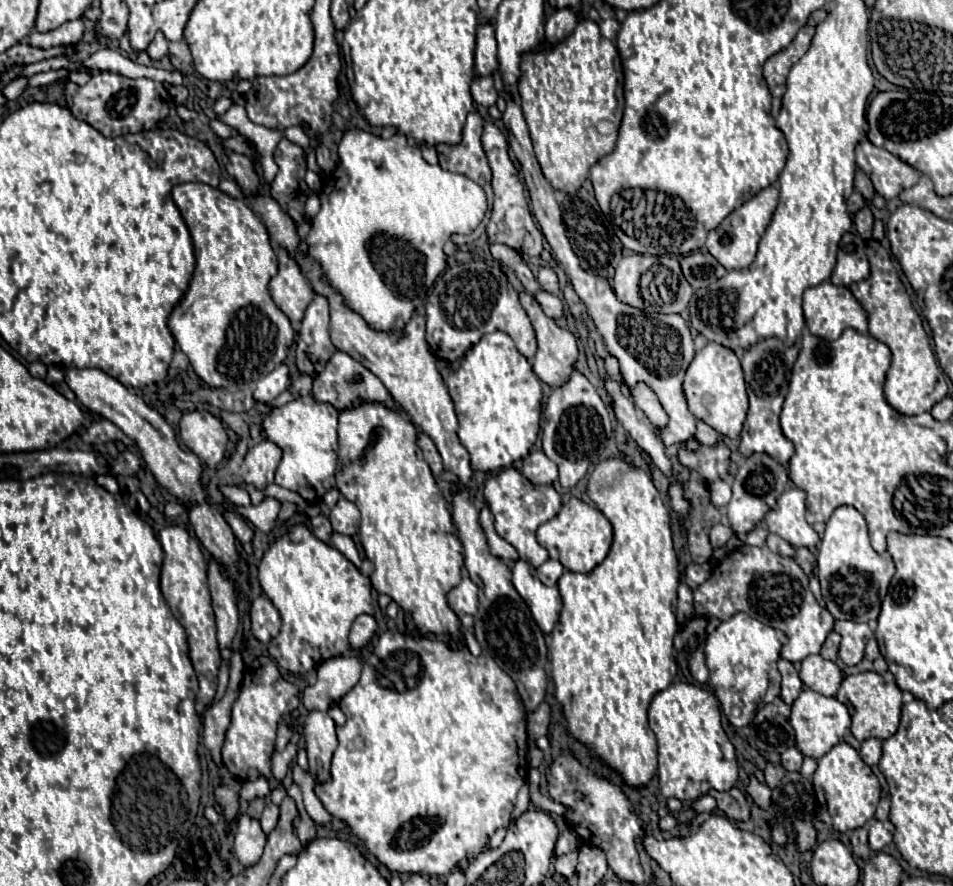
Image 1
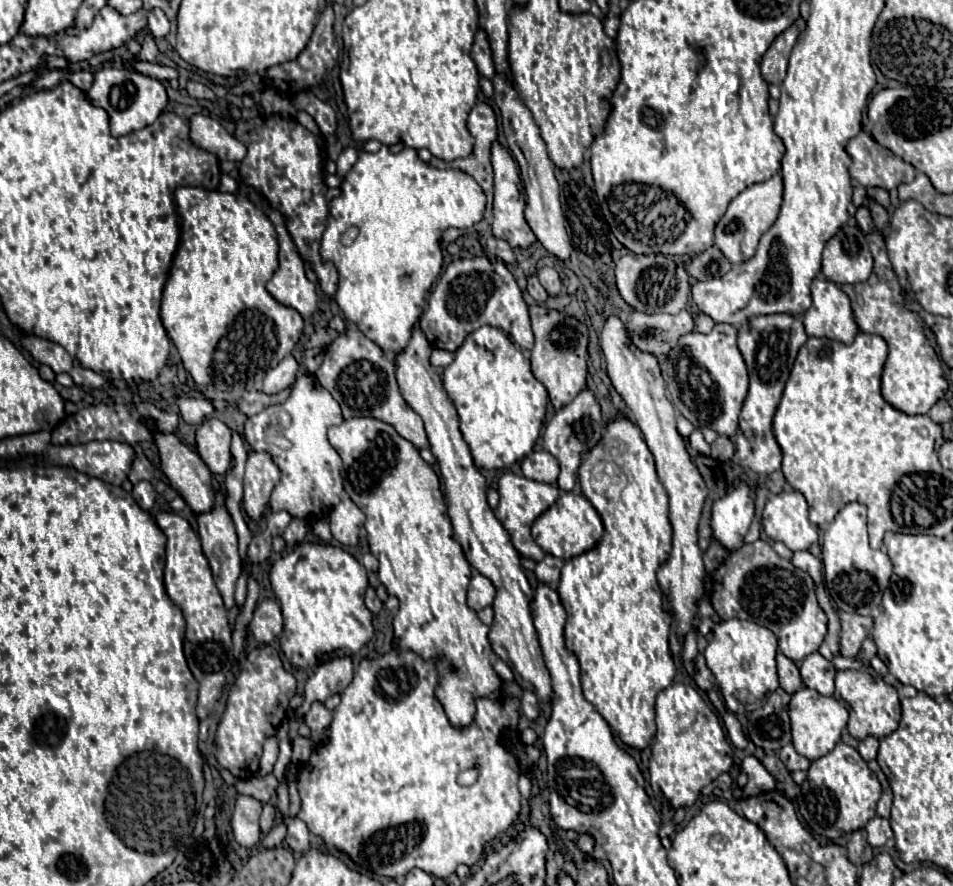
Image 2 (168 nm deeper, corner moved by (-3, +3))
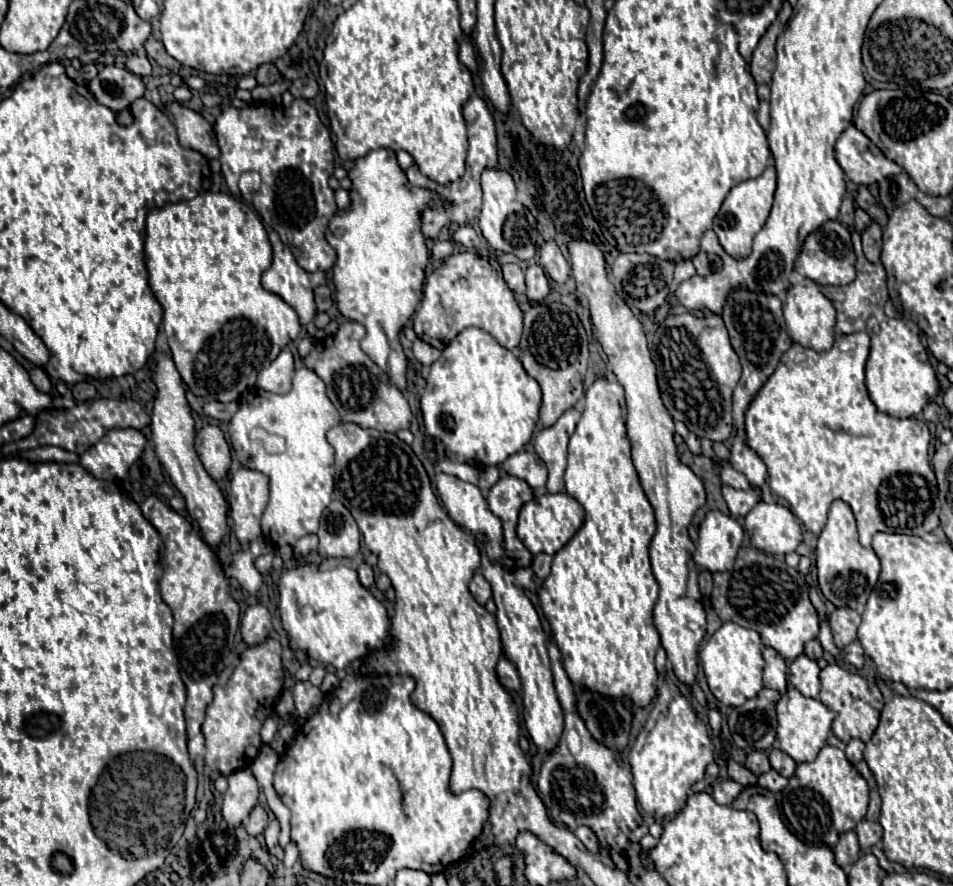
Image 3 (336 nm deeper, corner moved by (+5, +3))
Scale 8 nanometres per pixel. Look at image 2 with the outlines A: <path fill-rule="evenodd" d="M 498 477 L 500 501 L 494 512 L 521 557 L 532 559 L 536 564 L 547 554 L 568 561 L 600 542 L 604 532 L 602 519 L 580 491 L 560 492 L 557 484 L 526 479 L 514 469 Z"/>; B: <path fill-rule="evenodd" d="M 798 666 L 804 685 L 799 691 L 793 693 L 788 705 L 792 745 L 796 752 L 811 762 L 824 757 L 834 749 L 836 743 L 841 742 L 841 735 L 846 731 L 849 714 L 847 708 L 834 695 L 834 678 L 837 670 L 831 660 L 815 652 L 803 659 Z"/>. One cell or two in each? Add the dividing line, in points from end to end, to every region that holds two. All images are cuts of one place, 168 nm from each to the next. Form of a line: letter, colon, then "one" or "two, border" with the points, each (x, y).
A: two, border (560, 492), (555, 500), (533, 521), (530, 527), (531, 537), (547, 553)
B: two, border (803, 685), (813, 688), (821, 694), (833, 695)

